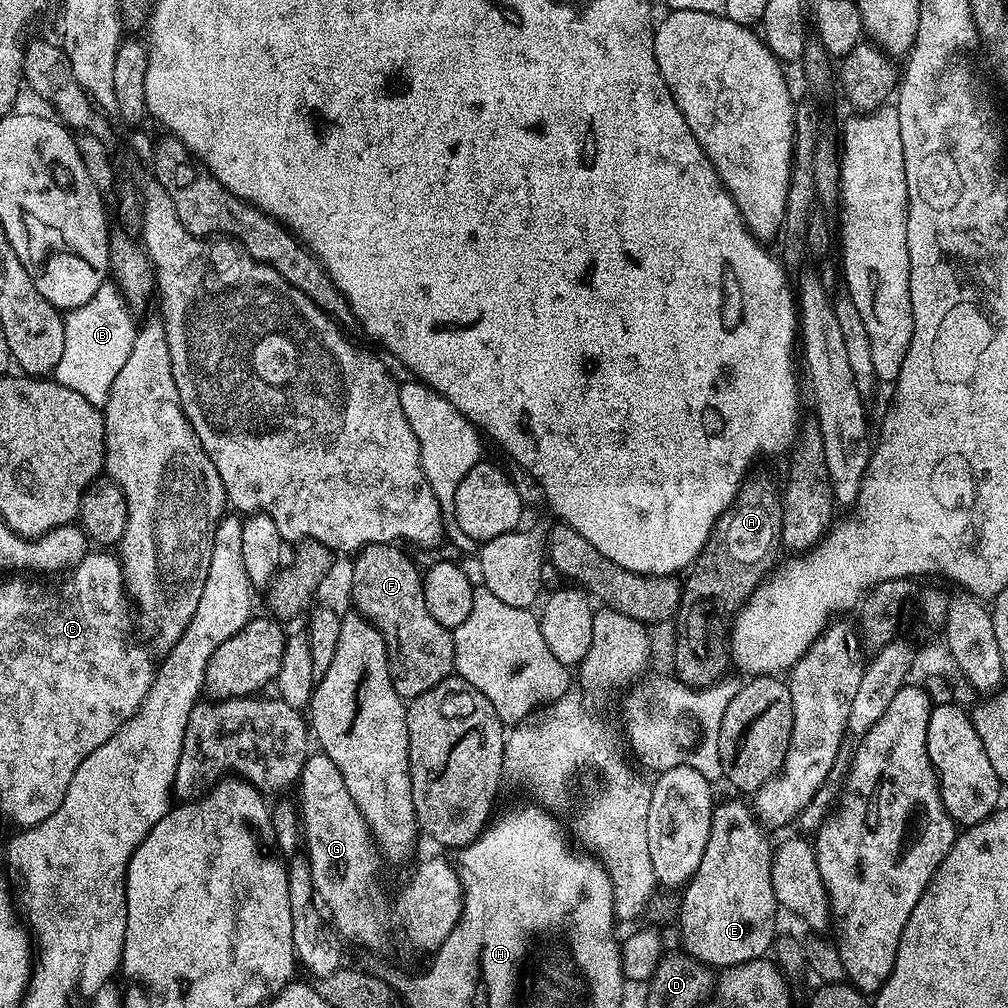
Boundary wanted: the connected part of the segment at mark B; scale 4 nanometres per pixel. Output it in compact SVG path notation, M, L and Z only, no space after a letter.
M104 280L90 302L71 309L64 316L66 344L62 346L62 358L58 358L54 379L62 386L70 386L70 390L78 390L82 398L103 409L110 386L114 386L114 378L118 378L118 370L122 370L126 358L130 358L130 346L134 346L138 324L132 321L132 312L115 280Z

